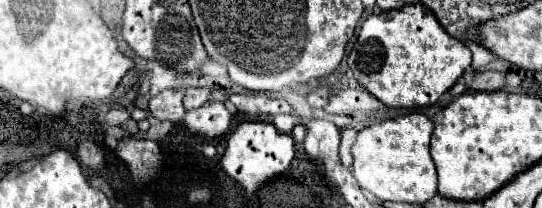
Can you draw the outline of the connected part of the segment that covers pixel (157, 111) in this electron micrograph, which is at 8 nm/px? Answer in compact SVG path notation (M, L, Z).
M175 89L161 91L157 97L149 101L149 113L159 121L181 125L187 113L183 107L183 93L185 91L175 91Z

